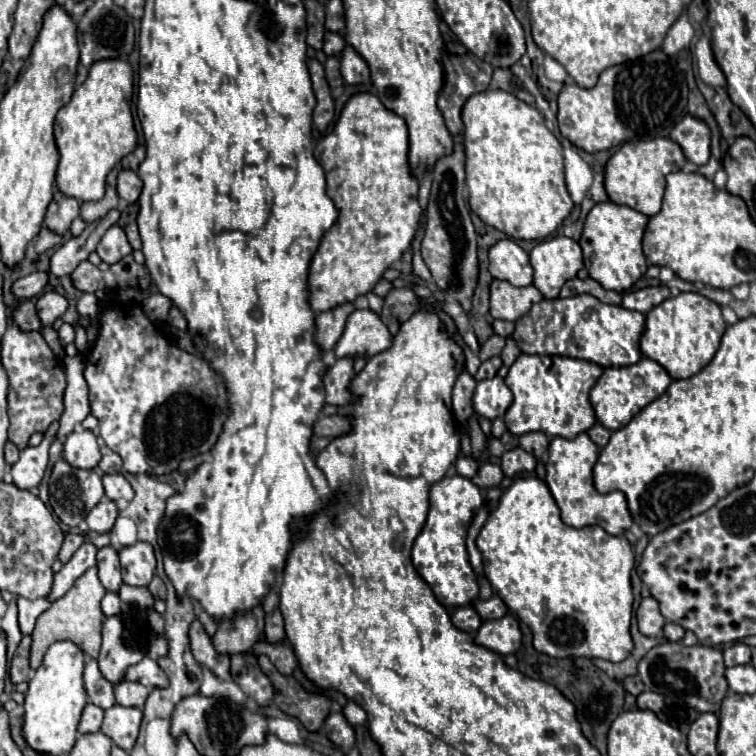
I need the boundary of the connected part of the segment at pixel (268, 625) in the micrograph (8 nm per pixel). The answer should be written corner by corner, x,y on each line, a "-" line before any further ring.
275,608
273,614
265,616
265,636
267,636
267,642
279,642
279,640
285,640
283,616
281,616
279,608

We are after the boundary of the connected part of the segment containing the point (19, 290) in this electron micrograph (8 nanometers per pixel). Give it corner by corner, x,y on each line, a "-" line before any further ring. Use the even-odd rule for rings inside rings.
33,272
25,278
19,278
15,284
13,284
13,294
15,298
19,300
29,300
29,298
35,298
47,284
47,278
49,274
47,272

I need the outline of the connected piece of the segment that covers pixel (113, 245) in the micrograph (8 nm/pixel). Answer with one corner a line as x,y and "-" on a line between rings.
111,226
105,232
105,236
101,238
99,246
97,246
97,254
107,264
115,264
115,262
119,262
123,256
127,256
131,252
133,252
133,248
131,248
131,244
129,244
129,240
127,240
121,226

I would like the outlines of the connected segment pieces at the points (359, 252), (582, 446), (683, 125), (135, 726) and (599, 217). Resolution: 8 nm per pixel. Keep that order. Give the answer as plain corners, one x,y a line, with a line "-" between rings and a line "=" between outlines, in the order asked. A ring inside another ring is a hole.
355,94
345,104
333,132
323,136
315,146
315,160
323,166
327,178
327,196
335,202
339,218
325,232
309,266
307,292
313,312
327,312
345,302
355,302
363,294
369,294
381,280
383,272
391,268
409,248
419,224
421,208
417,202
419,182
411,178
407,150
409,142
405,120
395,112
389,112
373,94
=
583,432
573,440
565,438
553,438
549,444
549,456
545,464
545,482
561,510
561,518
567,526
573,528
583,528
583,526
593,526
599,524
605,532
619,536
629,530
631,526
631,514
627,508
627,500
623,492
609,492
609,494
599,494
593,486
591,480
591,470
599,458
599,448
591,444
591,438
=
685,116
673,130
671,130
671,140
675,140
685,158
697,166
705,164
709,160
709,140
711,132
707,124
699,118
=
115,704
105,710
101,732
107,734
119,748
125,752
131,752
141,724
143,712
139,708
127,708
121,704
=
615,202
595,204
593,210
587,214
579,246
583,250
583,262
589,276
603,288
615,292
629,290
647,272
647,260
641,248
647,222
649,218
645,214
629,206
619,206

